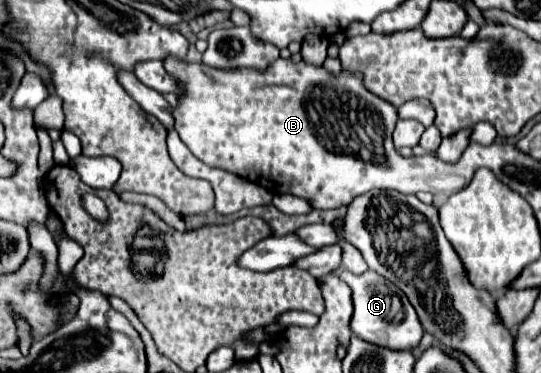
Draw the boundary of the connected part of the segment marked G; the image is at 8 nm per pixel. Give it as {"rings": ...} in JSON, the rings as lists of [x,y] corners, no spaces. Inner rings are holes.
{"rings":[[[367,271],[361,275],[361,285],[349,285],[349,287],[353,291],[353,305],[355,305],[355,313],[351,319],[353,335],[389,349],[415,349],[419,345],[423,337],[423,327],[419,323],[419,317],[413,305],[409,303],[407,295],[399,291],[391,281],[383,279],[375,271]]]}

